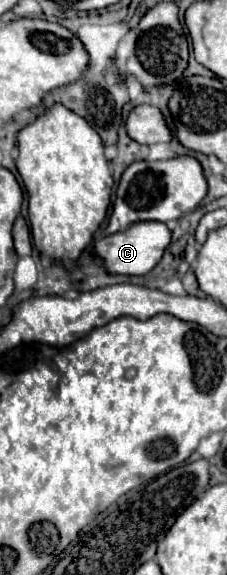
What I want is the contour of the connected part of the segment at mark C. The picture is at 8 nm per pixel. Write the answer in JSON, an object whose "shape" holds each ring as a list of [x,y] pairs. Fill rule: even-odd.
{"shape":[[[145,220],[145,222],[131,224],[123,232],[115,232],[115,234],[109,234],[105,238],[99,238],[95,242],[95,252],[105,260],[105,266],[111,274],[143,276],[155,268],[155,264],[161,260],[165,248],[169,246],[169,242],[171,242],[171,230],[167,224]]]}

